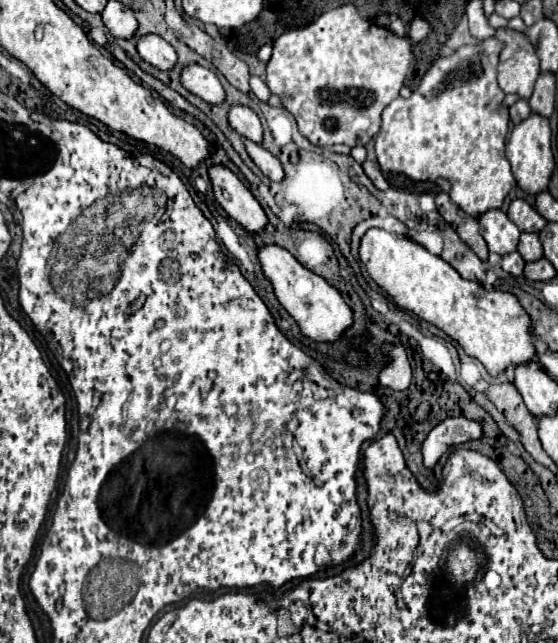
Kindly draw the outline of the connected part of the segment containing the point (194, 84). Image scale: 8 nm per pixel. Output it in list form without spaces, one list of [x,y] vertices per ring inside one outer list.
[[[190,65],[182,71],[182,85],[192,91],[196,97],[200,97],[202,101],[210,103],[210,105],[220,105],[226,99],[224,87],[218,81],[218,77],[202,67],[202,65]]]

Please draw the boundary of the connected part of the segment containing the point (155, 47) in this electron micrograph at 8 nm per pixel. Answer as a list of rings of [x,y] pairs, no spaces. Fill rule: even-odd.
[[[144,35],[136,43],[140,57],[160,71],[172,71],[176,65],[176,51],[158,35]]]

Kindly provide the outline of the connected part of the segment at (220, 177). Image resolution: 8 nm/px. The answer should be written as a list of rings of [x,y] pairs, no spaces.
[[[214,165],[210,167],[210,179],[216,201],[234,221],[238,221],[250,233],[260,233],[266,229],[268,217],[262,205],[230,169]]]

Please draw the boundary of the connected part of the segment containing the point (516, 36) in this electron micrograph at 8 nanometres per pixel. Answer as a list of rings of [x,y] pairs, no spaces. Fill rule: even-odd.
[[[500,27],[496,29],[494,39],[502,39],[506,43],[500,51],[500,65],[497,68],[502,91],[528,99],[540,75],[540,61],[526,31]]]

